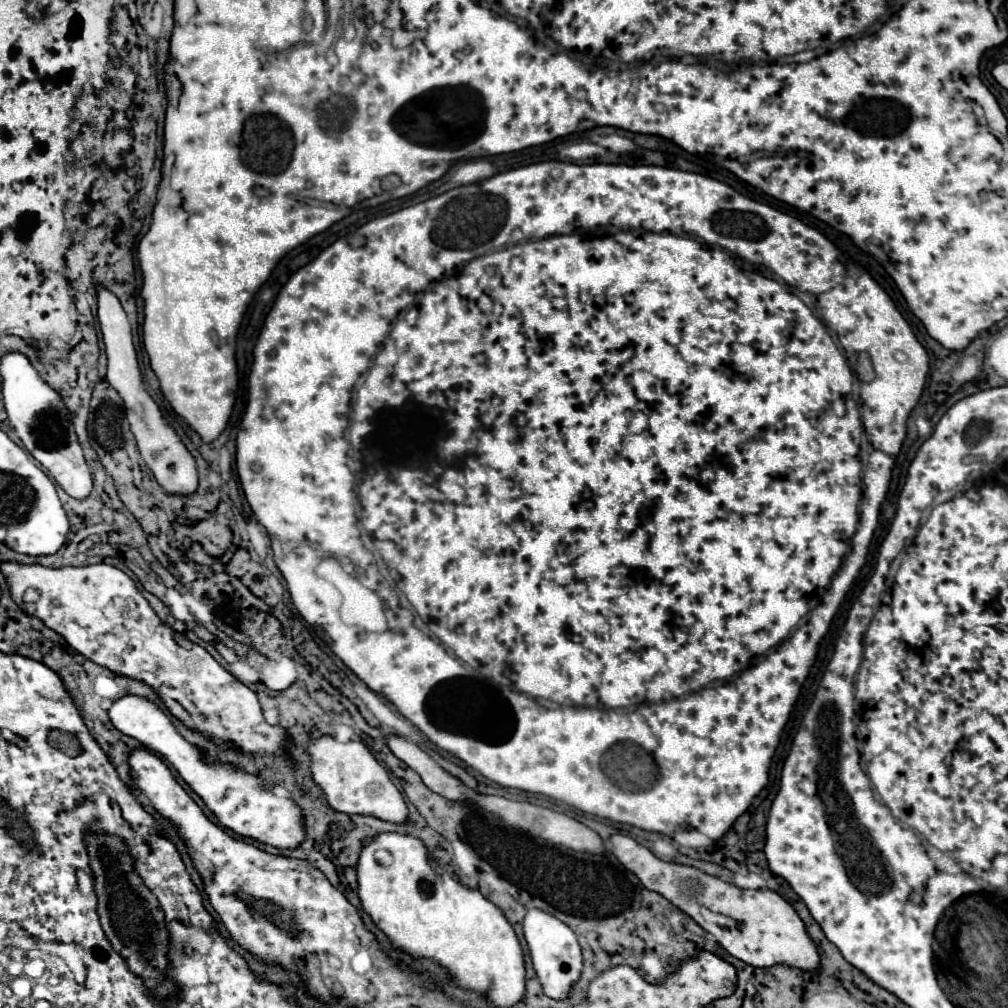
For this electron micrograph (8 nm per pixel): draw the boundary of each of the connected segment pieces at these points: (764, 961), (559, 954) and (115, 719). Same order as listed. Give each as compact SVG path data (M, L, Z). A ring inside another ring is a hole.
M613 834L611 838L611 852L619 862L637 874L641 884L653 892L659 892L665 896L671 904L681 908L685 914L689 914L699 926L703 926L707 932L711 932L717 942L737 960L743 960L745 964L753 968L769 968L775 964L787 964L803 970L815 970L819 966L819 954L809 938L805 924L801 922L799 914L793 910L793 906L783 900L775 890L759 888L759 890L743 890L735 884L723 882L717 876L709 876L701 872L699 868L665 862L659 860L655 854L651 854L645 846L637 844L633 838L623 834ZM699 906L705 906L717 914L725 914L737 922L735 928L729 926L717 926L711 922L705 922Z
M539 908L527 910L527 914L523 918L523 930L525 930L525 940L527 940L527 946L531 952L535 972L543 986L543 992L555 1000L567 998L571 986L579 980L579 974L583 968L581 946L577 942L575 932L565 922L561 922L553 914L547 914L545 910L539 910Z
M127 694L113 702L113 706L109 708L109 716L117 730L135 738L145 748L161 754L191 786L191 790L205 802L205 806L215 814L221 826L233 830L239 836L253 838L281 850L295 850L305 840L305 818L295 800L291 800L289 796L277 796L263 786L263 780L257 774L249 774L243 768L237 768L233 764L207 764L199 756L197 748L175 730L171 718L151 700Z

